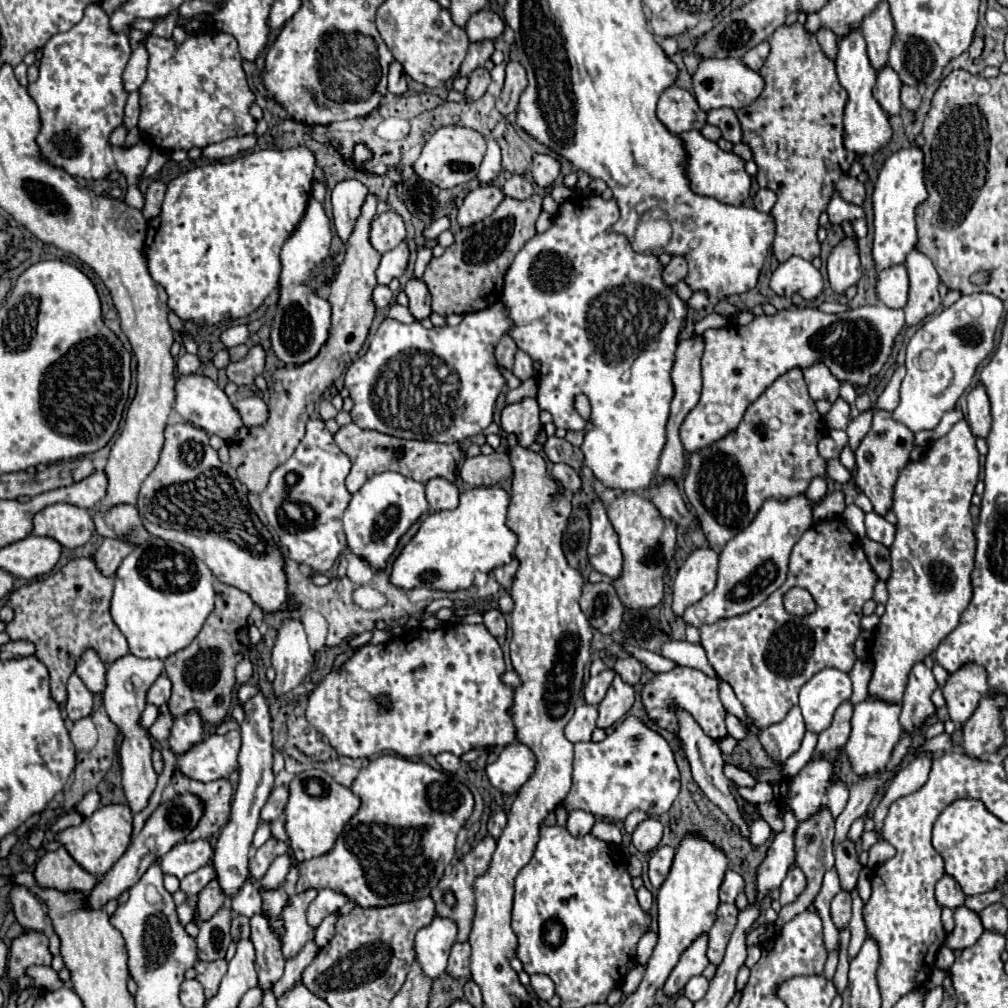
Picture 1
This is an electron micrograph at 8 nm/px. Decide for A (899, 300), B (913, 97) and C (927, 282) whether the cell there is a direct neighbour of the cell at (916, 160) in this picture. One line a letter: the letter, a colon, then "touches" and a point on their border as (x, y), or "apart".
A: touches (890, 266)
B: apart
C: touches (908, 254)

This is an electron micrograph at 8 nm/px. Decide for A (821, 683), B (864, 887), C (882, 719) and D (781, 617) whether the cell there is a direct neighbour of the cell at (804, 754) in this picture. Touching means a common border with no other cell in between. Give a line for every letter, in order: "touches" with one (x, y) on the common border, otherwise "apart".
A: touches (812, 731)
B: apart
C: apart
D: apart

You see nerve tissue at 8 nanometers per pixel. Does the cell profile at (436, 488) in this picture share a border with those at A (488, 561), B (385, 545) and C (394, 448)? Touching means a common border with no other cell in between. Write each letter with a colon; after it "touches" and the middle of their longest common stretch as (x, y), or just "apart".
A: touches (455, 507)
B: touches (425, 494)
C: touches (440, 477)

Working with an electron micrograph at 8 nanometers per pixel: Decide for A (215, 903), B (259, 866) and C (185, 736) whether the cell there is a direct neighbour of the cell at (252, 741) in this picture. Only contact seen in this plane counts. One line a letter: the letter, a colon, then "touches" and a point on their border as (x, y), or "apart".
A: touches (221, 890)
B: touches (248, 865)
C: apart

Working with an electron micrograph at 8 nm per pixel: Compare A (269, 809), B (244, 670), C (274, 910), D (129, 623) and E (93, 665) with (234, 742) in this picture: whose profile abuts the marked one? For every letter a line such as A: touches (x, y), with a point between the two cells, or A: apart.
A: apart
B: apart
C: apart
D: apart
E: apart

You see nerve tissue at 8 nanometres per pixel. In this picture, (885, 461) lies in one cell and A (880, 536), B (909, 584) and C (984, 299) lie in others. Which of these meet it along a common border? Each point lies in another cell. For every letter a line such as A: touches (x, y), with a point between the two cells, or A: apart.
A: touches (878, 513)
B: touches (895, 483)
C: touches (902, 423)

